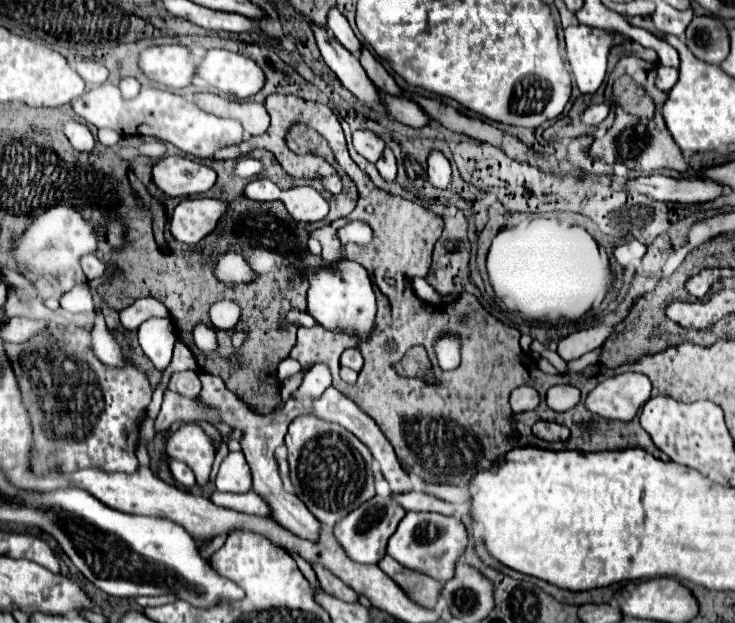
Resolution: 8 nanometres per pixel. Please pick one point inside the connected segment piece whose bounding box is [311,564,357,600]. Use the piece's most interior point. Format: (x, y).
(331, 584)

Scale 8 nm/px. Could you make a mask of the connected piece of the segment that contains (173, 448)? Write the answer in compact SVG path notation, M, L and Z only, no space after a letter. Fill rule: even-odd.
M189 424L171 436L171 442L167 442L167 454L169 458L181 460L187 466L191 466L197 484L205 486L209 482L213 456L216 455L219 446L220 443L205 436L199 426ZM197 436L199 440L195 440Z

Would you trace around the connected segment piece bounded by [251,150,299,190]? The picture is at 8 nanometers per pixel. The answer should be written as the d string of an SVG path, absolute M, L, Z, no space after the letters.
M255 150L255 152L251 152L251 156L253 158L259 158L261 162L263 162L263 166L265 166L265 170L263 170L263 178L269 178L269 180L273 180L275 184L279 184L279 188L293 188L293 186L299 186L299 184L293 184L293 178L281 168L281 164L277 162L277 158L269 152L269 150Z

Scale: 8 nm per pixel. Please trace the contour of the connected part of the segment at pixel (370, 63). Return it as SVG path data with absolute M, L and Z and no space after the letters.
M363 48L359 62L361 62L361 66L365 68L367 76L373 80L373 84L375 84L377 88L381 88L381 92L389 92L391 96L401 96L401 94L403 94L403 92L399 90L399 86L395 84L393 76L381 66L381 62L377 62L377 60L373 58L373 54L371 54L367 48Z

